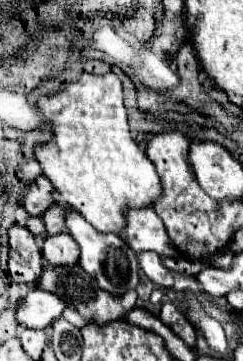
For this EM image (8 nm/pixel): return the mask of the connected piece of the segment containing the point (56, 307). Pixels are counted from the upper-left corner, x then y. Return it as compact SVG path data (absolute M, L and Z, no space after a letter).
M33 289L17 305L17 321L29 329L45 329L61 317L65 307L67 303L63 301L63 297L57 297L43 289Z

